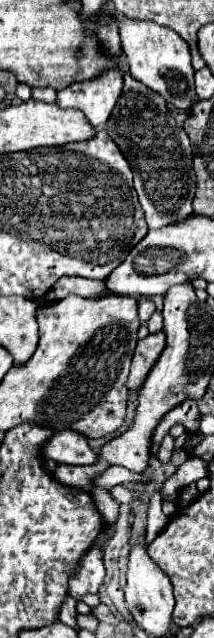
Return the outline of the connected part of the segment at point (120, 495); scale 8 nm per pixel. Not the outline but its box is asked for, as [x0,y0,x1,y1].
[111,486,141,504]

